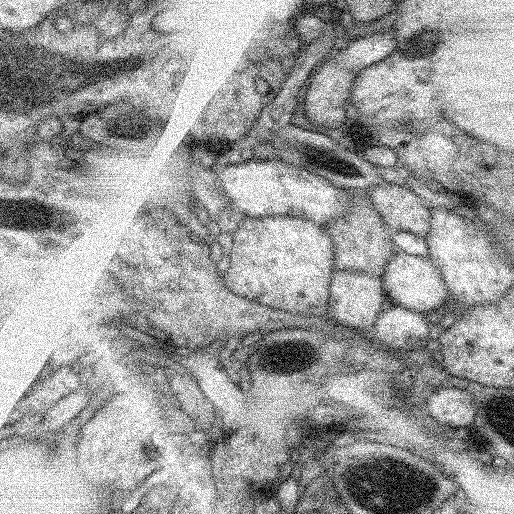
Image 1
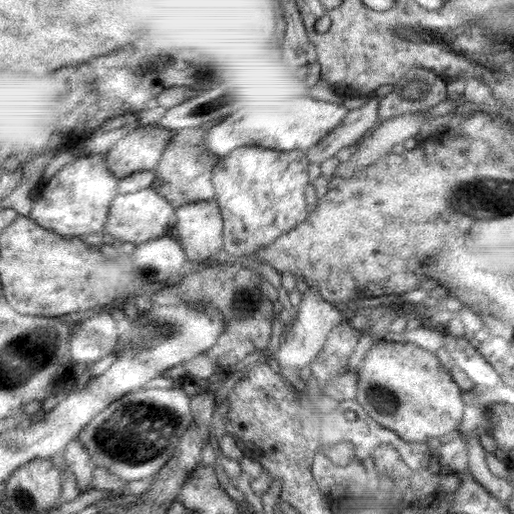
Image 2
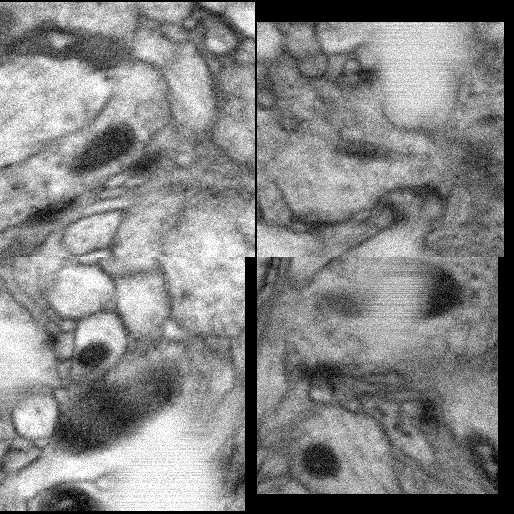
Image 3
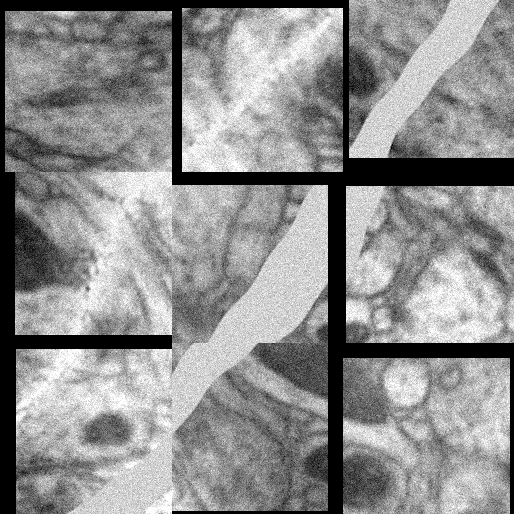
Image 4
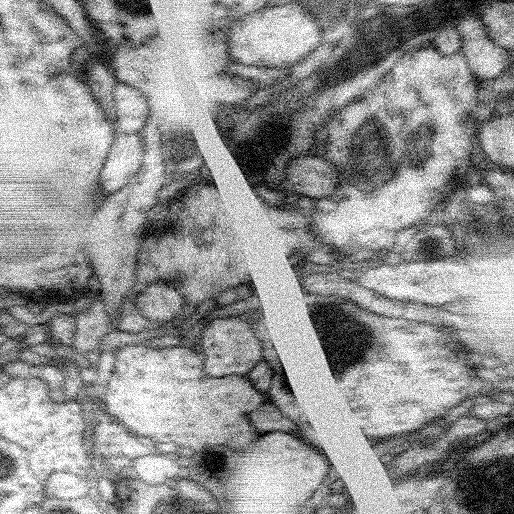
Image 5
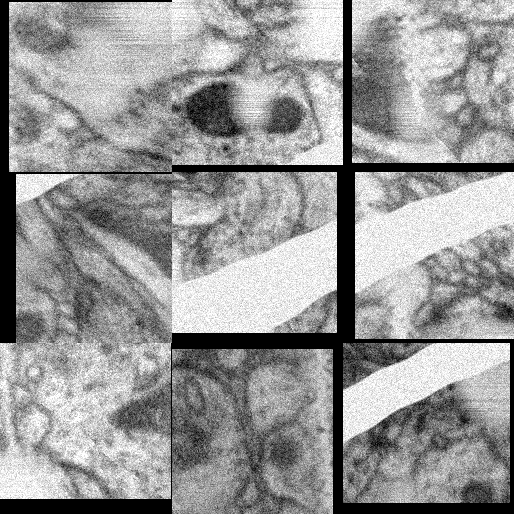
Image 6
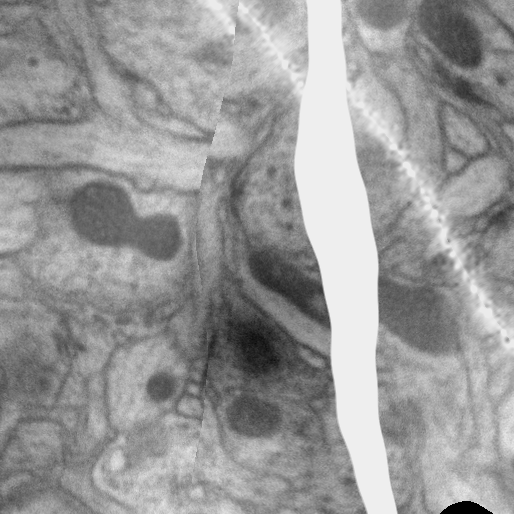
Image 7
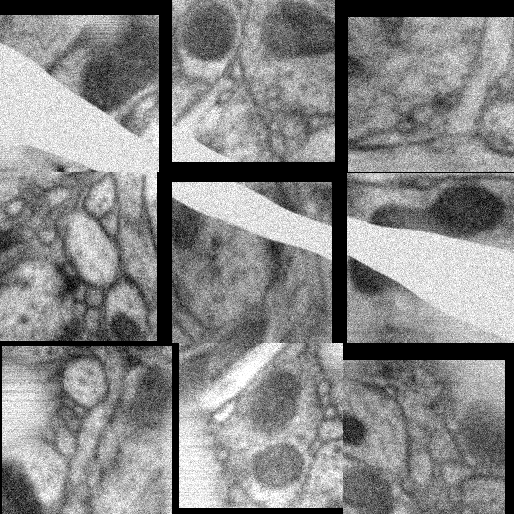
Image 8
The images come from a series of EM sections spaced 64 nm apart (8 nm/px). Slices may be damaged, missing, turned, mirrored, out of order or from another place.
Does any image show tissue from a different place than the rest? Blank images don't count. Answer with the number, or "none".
5

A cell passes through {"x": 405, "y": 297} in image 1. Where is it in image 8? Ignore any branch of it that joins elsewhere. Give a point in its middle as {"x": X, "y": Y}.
{"x": 86, "y": 241}

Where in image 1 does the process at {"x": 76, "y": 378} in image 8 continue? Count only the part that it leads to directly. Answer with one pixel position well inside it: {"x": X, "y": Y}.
{"x": 451, "y": 406}

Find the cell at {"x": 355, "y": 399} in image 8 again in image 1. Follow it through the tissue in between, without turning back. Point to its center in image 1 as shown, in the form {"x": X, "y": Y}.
{"x": 122, "y": 443}

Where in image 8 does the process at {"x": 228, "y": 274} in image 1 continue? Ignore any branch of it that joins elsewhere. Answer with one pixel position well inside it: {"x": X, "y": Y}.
{"x": 214, "y": 255}

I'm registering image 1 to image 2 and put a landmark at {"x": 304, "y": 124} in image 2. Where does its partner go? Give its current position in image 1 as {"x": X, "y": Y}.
{"x": 245, "y": 189}

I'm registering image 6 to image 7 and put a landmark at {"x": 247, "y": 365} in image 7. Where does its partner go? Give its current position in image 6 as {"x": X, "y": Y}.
{"x": 115, "y": 328}

